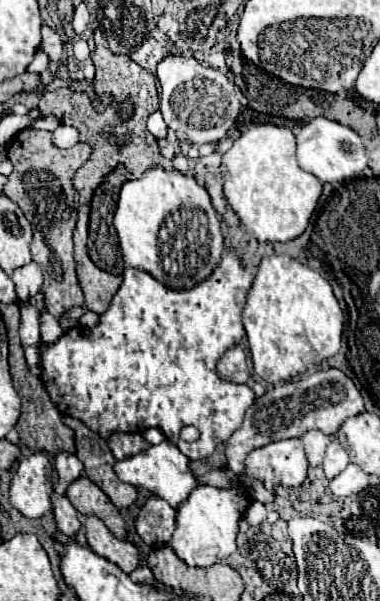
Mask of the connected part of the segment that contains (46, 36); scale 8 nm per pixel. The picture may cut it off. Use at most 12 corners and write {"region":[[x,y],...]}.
{"region":[[44,24],[42,44],[50,58],[60,60],[64,42],[60,34]]}

